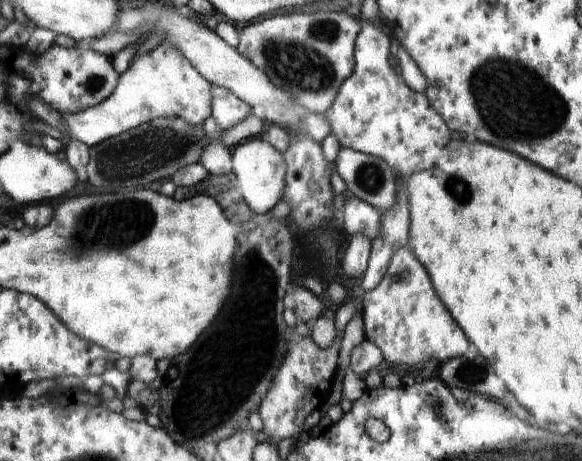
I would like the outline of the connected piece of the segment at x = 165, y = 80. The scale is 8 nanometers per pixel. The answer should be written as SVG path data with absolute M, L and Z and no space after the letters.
M165 41L136 57L119 76L117 88L104 102L79 113L62 114L70 128L66 140L96 146L156 117L182 117L189 125L200 126L211 115L211 88L211 82L197 71L178 45Z

